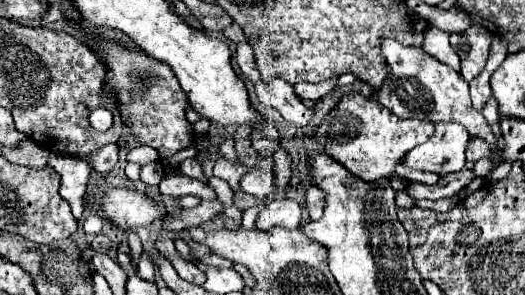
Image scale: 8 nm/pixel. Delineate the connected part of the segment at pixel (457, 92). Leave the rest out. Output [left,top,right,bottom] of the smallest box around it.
[373,40,495,144]

